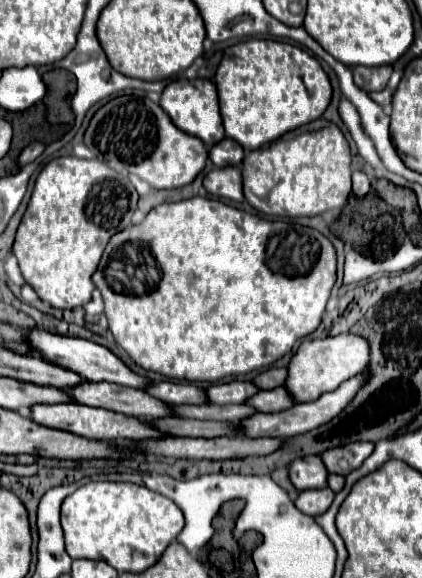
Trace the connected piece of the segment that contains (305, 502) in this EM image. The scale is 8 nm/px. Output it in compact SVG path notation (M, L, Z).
M317 488L317 490L305 490L299 492L299 498L295 500L295 506L309 516L319 516L323 514L335 498L335 492L329 488Z

